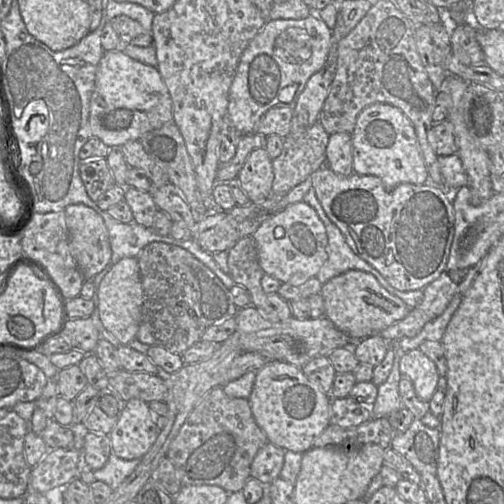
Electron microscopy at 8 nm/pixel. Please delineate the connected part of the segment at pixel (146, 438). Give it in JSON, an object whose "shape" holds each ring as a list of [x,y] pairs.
{"shape":[[[130,399],[109,433],[112,453],[124,460],[141,459],[155,443],[160,431],[148,403]]]}

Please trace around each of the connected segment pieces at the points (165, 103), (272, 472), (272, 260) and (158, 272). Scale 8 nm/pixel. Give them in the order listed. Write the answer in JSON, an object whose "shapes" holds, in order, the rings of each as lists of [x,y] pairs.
{"shapes":[[[[123,51],[104,52],[98,65],[90,101],[89,126],[94,137],[110,148],[121,148],[127,142],[139,140],[146,133],[172,121],[172,116],[172,100],[157,68],[136,61]]],[[[266,443],[257,452],[251,463],[251,477],[259,480],[265,485],[271,483],[274,479],[279,478],[284,464],[284,455],[284,449],[273,445],[272,443]]],[[[307,203],[287,206],[263,222],[252,235],[256,242],[258,262],[266,275],[282,284],[297,284],[314,278],[328,258],[328,237],[316,211]]],[[[163,242],[146,245],[137,257],[143,288],[136,339],[181,355],[212,325],[235,318],[239,308],[222,281],[187,250]]]]}

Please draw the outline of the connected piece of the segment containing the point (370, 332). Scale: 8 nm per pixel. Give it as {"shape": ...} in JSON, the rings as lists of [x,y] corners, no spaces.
{"shape":[[[350,270],[330,279],[323,284],[320,294],[324,300],[324,317],[331,320],[352,341],[379,335],[382,330],[404,319],[411,310],[403,300],[389,293],[372,274],[360,270]]]}

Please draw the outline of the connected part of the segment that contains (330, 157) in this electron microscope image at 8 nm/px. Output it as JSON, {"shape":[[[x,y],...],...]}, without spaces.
{"shape":[[[345,132],[329,136],[326,148],[326,166],[336,174],[350,176],[353,171],[353,152],[351,135]]]}

